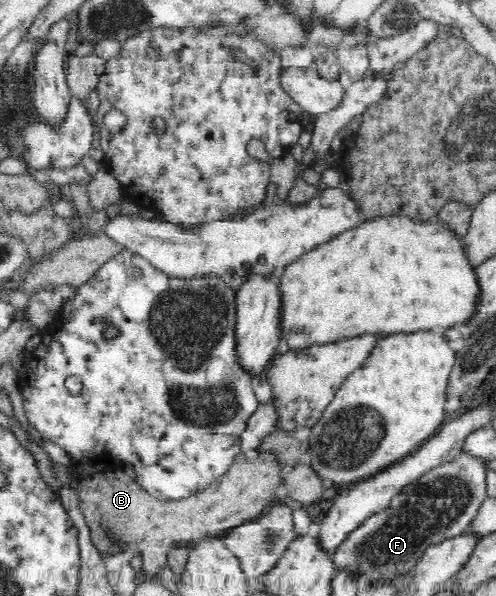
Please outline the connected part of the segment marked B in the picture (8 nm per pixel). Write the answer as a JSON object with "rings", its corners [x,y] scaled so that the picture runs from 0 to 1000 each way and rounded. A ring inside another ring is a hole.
{"rings":[[[488,757],[480,758],[474,763],[474,768],[470,770],[470,775],[466,777],[464,784],[460,785],[460,790],[452,794],[452,797],[446,797],[442,802],[435,802],[429,809],[423,809],[419,812],[419,817],[413,817],[407,820],[407,824],[399,824],[393,831],[387,831],[383,834],[375,834],[371,837],[363,839],[341,839],[341,841],[329,841],[315,834],[308,834],[306,831],[300,831],[292,820],[276,809],[274,804],[266,804],[266,800],[260,800],[254,792],[250,792],[250,787],[240,784],[236,787],[218,787],[214,790],[202,790],[202,792],[190,792],[179,802],[163,802],[157,805],[157,831],[159,831],[159,847],[157,852],[161,852],[161,859],[165,859],[165,864],[173,871],[175,883],[181,886],[183,891],[183,901],[188,906],[188,911],[194,914],[194,919],[202,924],[202,931],[206,931],[210,926],[244,926],[250,924],[250,919],[256,914],[274,913],[278,919],[278,931],[286,936],[286,958],[292,963],[300,965],[300,970],[317,970],[321,965],[321,960],[325,958],[325,953],[335,948],[335,930],[345,924],[345,919],[353,916],[353,911],[359,909],[375,909],[381,913],[387,913],[393,908],[407,906],[415,901],[442,901],[450,893],[464,889],[472,884],[482,884],[486,879],[492,879],[498,874],[504,872],[516,872],[536,857],[544,854],[544,847],[560,847],[552,844],[558,837],[571,836],[571,815],[573,815],[573,802],[569,804],[569,780],[565,780],[565,773],[560,773],[560,763],[550,760],[548,757],[540,758],[520,758],[520,763],[516,763],[516,770],[500,770],[496,763]]]}

